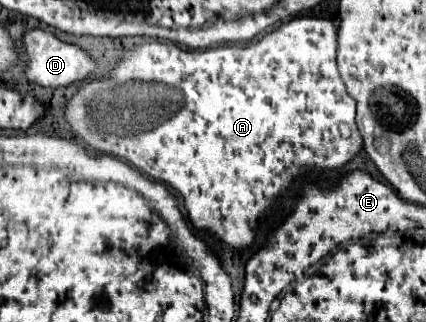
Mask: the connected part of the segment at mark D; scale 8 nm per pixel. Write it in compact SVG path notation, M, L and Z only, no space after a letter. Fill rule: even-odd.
M30 30L22 38L24 42L24 54L28 58L28 68L26 68L26 78L30 82L36 82L44 88L64 88L64 86L74 86L80 80L84 80L90 72L94 72L96 64L90 60L90 56L74 46L58 40L50 32L44 30Z

